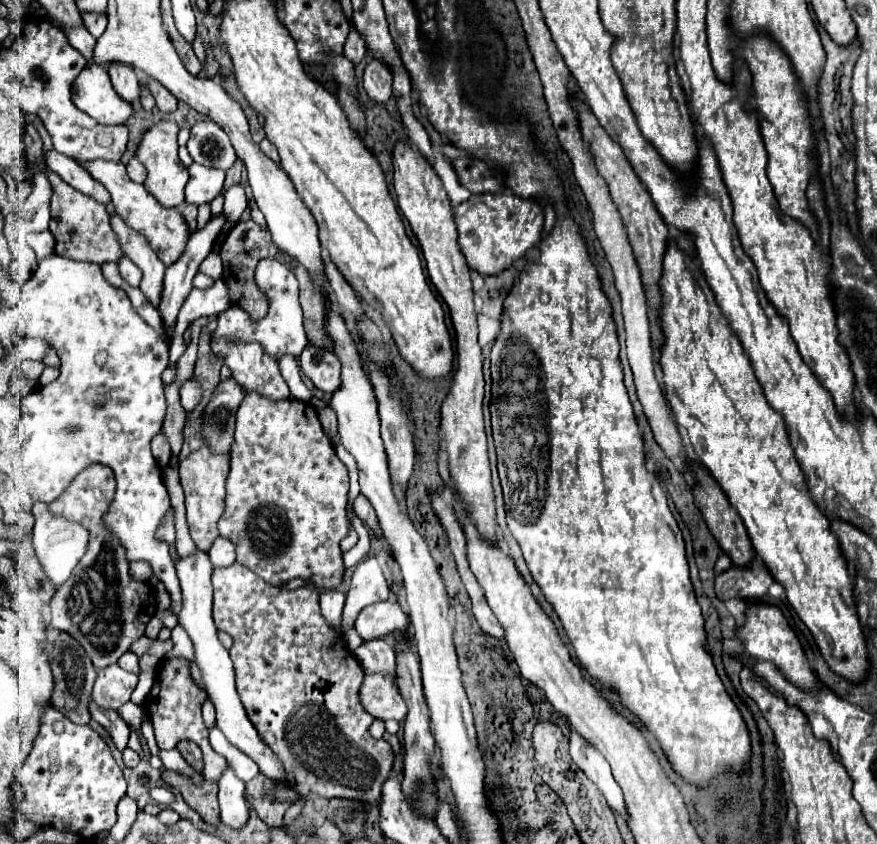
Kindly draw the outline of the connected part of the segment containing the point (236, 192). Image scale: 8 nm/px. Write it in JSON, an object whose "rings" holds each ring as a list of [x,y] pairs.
{"rings":[[[241,184],[229,186],[229,190],[227,190],[223,196],[225,196],[225,208],[223,208],[223,212],[225,212],[227,222],[225,222],[225,226],[223,226],[221,234],[219,234],[219,242],[225,238],[227,230],[233,228],[233,226],[239,222],[241,212],[243,212],[243,210],[247,208],[247,204],[249,204],[249,202],[247,202],[247,196],[245,196],[245,190],[243,190]]]}

